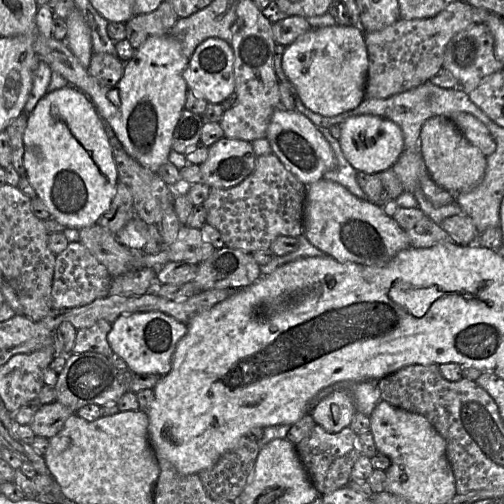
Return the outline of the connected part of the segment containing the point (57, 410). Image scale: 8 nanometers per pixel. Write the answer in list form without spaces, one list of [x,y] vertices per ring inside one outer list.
[[[59,402],[41,405],[33,415],[30,428],[35,436],[51,438],[63,427],[64,423],[73,412]]]

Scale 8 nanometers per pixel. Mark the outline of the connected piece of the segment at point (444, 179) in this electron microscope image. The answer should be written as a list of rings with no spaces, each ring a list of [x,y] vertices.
[[[429,118],[421,128],[419,143],[425,167],[431,179],[440,188],[456,195],[474,189],[482,181],[486,156],[462,135],[449,118]]]

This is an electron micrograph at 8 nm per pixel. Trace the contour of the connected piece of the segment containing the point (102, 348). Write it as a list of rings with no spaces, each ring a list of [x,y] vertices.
[[[99,320],[88,328],[77,330],[72,353],[94,352],[110,357],[113,352],[107,342],[107,334],[111,325],[105,320]]]

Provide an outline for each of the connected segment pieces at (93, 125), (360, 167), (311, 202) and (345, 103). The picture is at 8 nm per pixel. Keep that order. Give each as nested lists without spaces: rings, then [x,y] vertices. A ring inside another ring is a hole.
[[[70,85],[48,92],[28,115],[23,143],[26,177],[52,218],[66,228],[77,230],[98,224],[101,216],[110,209],[119,180],[102,117],[89,97]]]
[[[374,115],[348,117],[341,123],[338,139],[346,160],[358,172],[374,174],[388,170],[404,152],[404,137],[401,128],[391,120]]]
[[[324,178],[306,189],[303,235],[316,248],[340,263],[383,267],[409,246],[406,232],[381,206],[354,196],[339,183]]]
[[[357,26],[311,28],[286,46],[282,67],[297,97],[311,111],[333,117],[358,107],[365,98],[368,73],[365,32]]]

